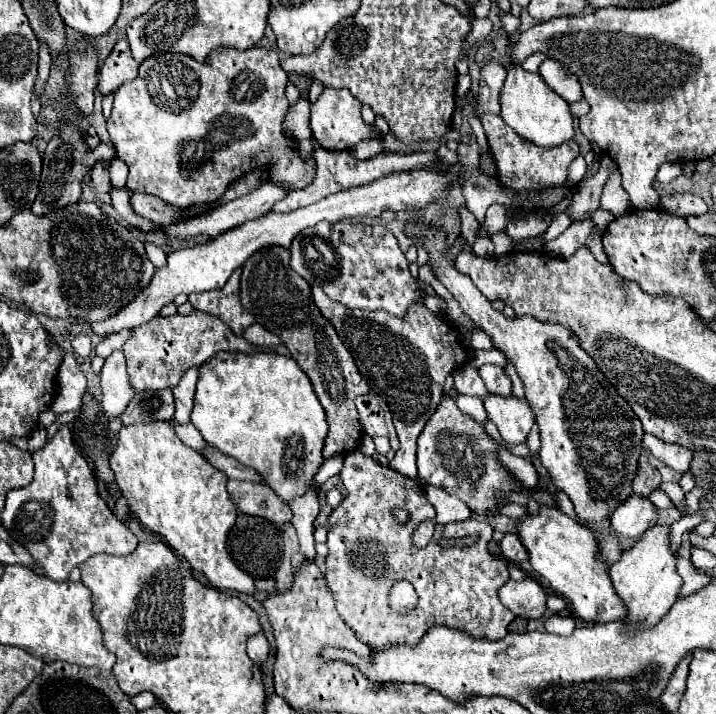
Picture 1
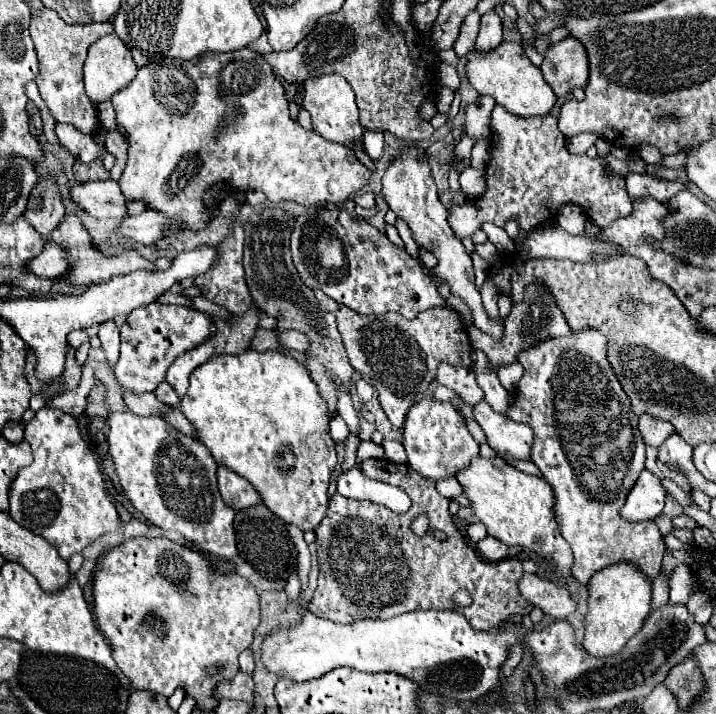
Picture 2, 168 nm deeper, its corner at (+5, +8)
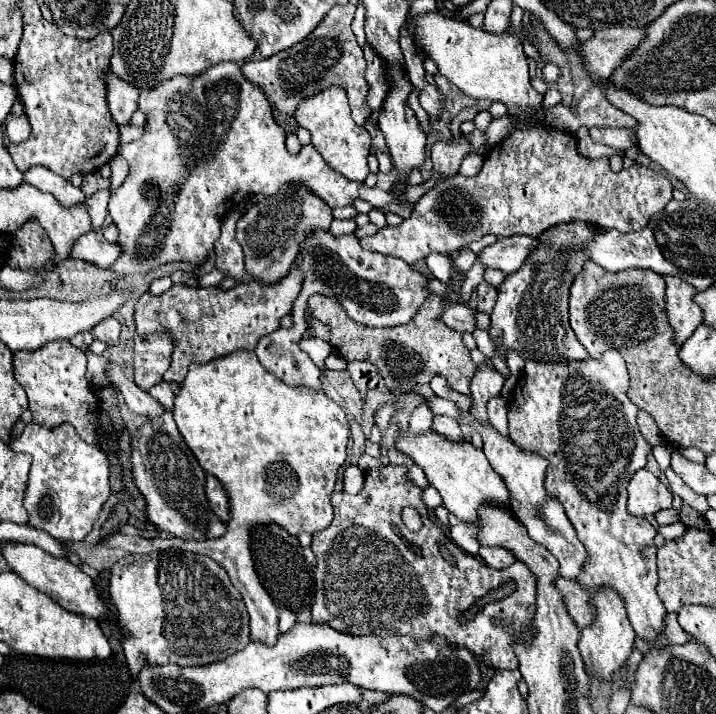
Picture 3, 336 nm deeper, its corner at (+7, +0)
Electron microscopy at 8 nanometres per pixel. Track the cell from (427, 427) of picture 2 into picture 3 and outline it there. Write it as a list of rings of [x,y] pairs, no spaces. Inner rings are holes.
[[[433,416],[433,432],[445,436],[447,440],[451,442],[463,442],[463,434],[461,434],[461,428],[455,420],[447,418],[447,416]]]

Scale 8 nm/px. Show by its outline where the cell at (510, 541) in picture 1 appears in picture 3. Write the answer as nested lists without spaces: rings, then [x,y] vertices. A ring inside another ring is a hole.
[[[481,546],[479,556],[487,566],[497,568],[497,570],[511,566],[517,560],[507,548],[501,548],[501,546]]]

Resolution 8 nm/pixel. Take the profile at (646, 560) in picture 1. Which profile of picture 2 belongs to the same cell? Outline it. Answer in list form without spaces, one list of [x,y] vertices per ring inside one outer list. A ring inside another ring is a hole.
[[[617,562],[607,566],[601,572],[593,574],[589,580],[589,600],[585,614],[585,638],[583,648],[593,656],[613,656],[617,654],[631,636],[635,636],[651,608],[651,584],[641,574],[641,570],[633,562]]]

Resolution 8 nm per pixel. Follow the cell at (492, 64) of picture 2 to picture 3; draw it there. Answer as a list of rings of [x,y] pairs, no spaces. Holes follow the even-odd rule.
[[[431,12],[415,20],[415,44],[419,44],[427,58],[437,62],[439,74],[475,100],[487,98],[519,108],[521,112],[531,112],[543,106],[543,96],[529,84],[527,56],[521,40],[513,32],[487,34],[481,28],[473,28],[465,20],[445,18],[439,12]]]

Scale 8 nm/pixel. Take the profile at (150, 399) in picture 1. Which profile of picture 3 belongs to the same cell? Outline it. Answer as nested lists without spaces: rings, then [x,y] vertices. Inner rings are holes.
[[[159,382],[155,388],[149,390],[153,398],[157,398],[167,410],[173,410],[175,396],[179,394],[179,384],[169,384],[169,382]]]

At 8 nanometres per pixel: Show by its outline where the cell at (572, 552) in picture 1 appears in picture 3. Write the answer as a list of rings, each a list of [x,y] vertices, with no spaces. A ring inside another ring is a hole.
[[[401,430],[395,442],[395,448],[411,456],[415,464],[423,468],[431,486],[439,490],[443,498],[443,506],[451,514],[455,514],[459,520],[467,524],[479,524],[481,506],[497,506],[503,510],[515,510],[511,504],[505,480],[495,470],[489,468],[489,462],[483,450],[473,448],[469,442],[451,444],[449,440],[443,440],[443,436],[435,436],[435,432],[431,430],[419,436],[411,434],[409,430]]]

